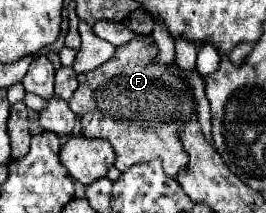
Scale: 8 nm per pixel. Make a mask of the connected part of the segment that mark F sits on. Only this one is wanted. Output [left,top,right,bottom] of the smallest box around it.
[68,37,190,177]

